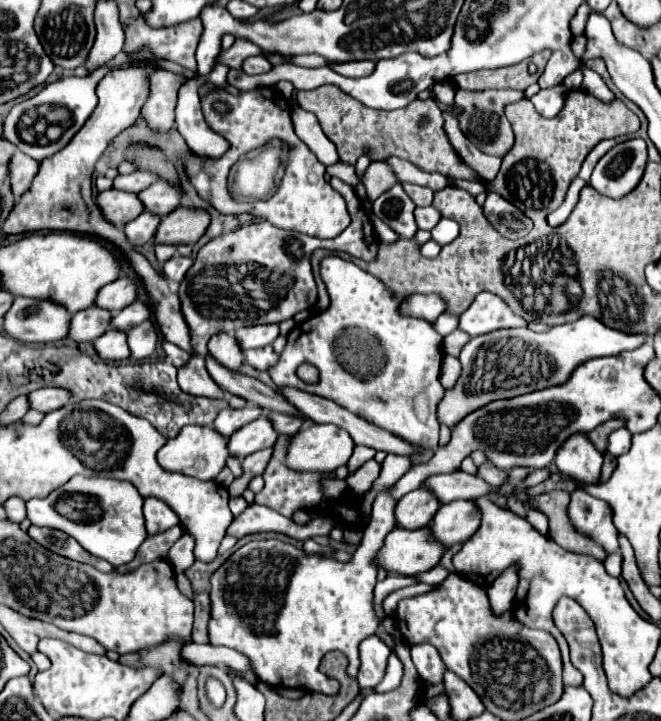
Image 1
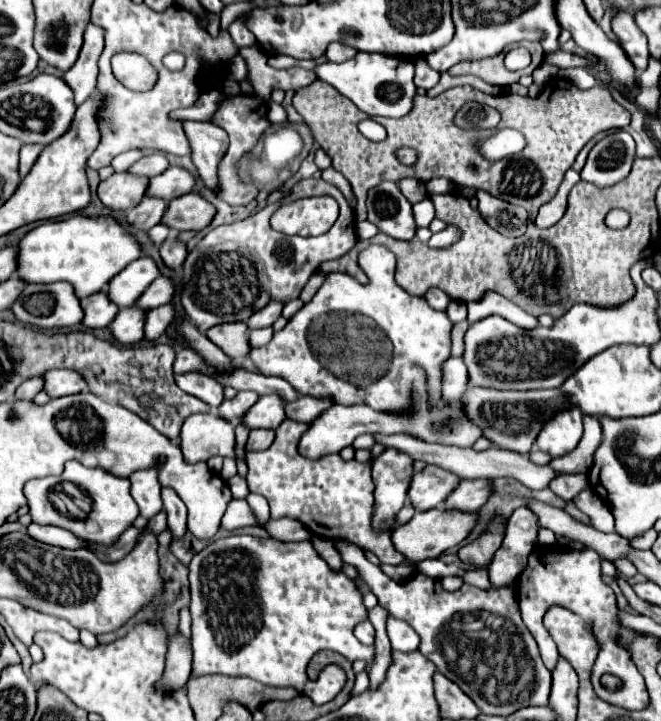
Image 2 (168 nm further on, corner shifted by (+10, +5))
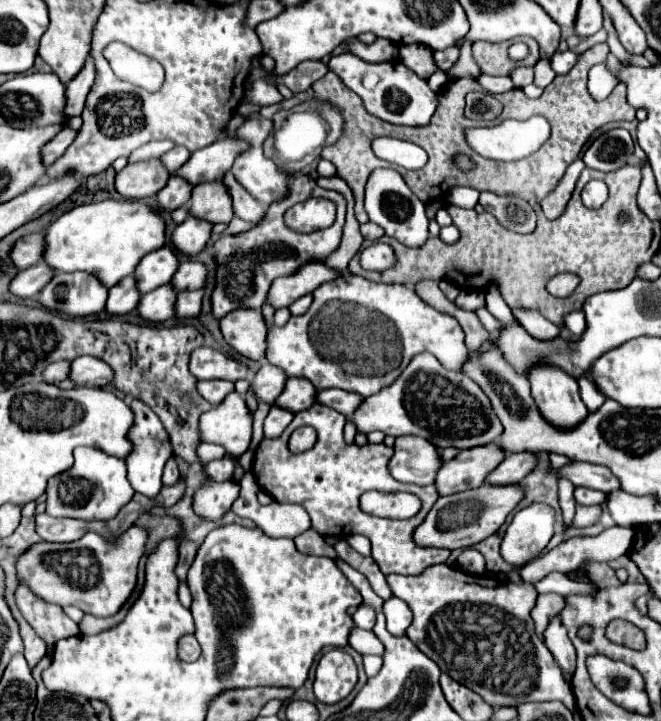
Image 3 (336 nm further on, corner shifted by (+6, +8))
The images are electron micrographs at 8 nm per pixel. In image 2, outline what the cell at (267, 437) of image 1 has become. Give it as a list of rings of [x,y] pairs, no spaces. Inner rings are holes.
[[[264,395],[258,399],[256,405],[244,415],[244,425],[248,429],[264,427],[264,429],[278,429],[278,425],[286,419],[284,413],[284,399],[280,395]]]

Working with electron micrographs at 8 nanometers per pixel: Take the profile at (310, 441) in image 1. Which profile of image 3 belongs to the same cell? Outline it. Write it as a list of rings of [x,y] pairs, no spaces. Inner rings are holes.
[[[428,352],[416,354],[390,388],[364,398],[360,408],[356,408],[348,420],[360,434],[368,434],[372,430],[380,430],[388,436],[412,434],[432,440],[436,448],[474,448],[490,444],[502,434],[502,424],[480,386],[470,376],[464,376],[464,372],[444,370]]]

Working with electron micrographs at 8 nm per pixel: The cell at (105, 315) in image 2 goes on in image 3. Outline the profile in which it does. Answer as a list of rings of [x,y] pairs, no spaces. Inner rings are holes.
[[[126,276],[124,280],[120,280],[120,284],[112,286],[108,290],[108,300],[106,300],[106,312],[110,316],[122,316],[132,312],[138,306],[140,294],[136,290],[134,278]]]

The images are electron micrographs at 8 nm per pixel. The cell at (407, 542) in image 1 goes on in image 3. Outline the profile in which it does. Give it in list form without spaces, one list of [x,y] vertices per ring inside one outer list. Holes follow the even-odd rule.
[[[482,484],[474,490],[464,490],[452,496],[442,496],[436,500],[432,510],[426,514],[424,522],[412,532],[412,540],[422,548],[468,548],[478,544],[480,540],[494,534],[506,520],[506,516],[514,510],[514,506],[522,500],[522,490],[514,486],[490,486]]]

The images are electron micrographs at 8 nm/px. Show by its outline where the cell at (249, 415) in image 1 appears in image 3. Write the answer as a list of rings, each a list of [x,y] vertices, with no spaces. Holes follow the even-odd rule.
[[[264,364],[254,374],[250,390],[254,392],[254,396],[258,398],[258,402],[272,404],[276,400],[276,396],[282,392],[284,382],[286,382],[286,376],[284,376],[284,372],[280,368],[276,368],[272,364]]]

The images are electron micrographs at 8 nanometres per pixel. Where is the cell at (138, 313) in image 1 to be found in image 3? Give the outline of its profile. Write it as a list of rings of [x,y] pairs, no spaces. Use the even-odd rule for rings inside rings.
[[[184,262],[178,266],[176,274],[172,276],[170,284],[176,288],[176,292],[182,290],[198,290],[206,282],[206,268],[200,262]]]

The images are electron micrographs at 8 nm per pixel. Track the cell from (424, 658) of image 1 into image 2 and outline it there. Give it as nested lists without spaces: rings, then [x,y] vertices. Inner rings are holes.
[[[388,617],[386,629],[388,629],[392,649],[396,649],[396,651],[416,651],[418,649],[420,639],[418,639],[416,631],[406,621],[396,619],[396,617]]]

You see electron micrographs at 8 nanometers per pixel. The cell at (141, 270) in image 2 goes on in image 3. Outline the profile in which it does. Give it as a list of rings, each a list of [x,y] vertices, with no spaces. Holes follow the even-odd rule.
[[[164,246],[144,256],[144,260],[140,260],[132,276],[136,276],[136,286],[140,288],[140,294],[148,294],[168,284],[176,268],[178,268],[176,250],[170,246]]]

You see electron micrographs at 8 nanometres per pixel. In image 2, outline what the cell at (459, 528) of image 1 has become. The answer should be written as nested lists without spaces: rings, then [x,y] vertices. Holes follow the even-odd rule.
[[[462,479],[444,507],[460,507],[462,511],[478,511],[492,493],[492,479]]]

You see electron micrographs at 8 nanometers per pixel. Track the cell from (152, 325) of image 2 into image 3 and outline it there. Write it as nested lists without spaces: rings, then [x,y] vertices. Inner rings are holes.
[[[202,290],[178,292],[174,318],[178,318],[178,320],[182,320],[182,318],[194,318],[194,316],[198,316],[200,306],[202,306]]]

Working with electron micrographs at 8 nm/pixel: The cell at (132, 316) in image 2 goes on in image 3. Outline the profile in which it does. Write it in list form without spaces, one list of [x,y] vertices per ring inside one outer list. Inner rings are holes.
[[[166,284],[162,288],[156,288],[144,296],[140,296],[138,304],[138,316],[146,322],[166,322],[174,314],[174,300],[176,292]]]

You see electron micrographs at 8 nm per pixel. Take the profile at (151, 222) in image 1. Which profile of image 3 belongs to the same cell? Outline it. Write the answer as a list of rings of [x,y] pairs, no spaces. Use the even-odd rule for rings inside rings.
[[[172,176],[172,178],[168,180],[168,184],[156,194],[156,202],[158,202],[158,206],[160,206],[162,210],[172,212],[172,210],[182,208],[182,206],[188,204],[188,200],[190,200],[190,190],[192,190],[192,186],[190,186],[186,180],[182,180],[182,178],[178,178],[178,176]]]

